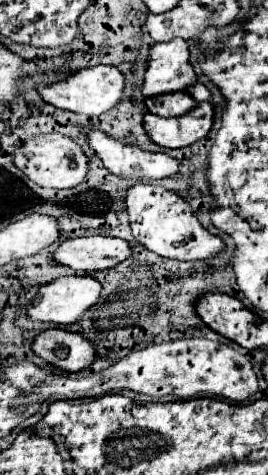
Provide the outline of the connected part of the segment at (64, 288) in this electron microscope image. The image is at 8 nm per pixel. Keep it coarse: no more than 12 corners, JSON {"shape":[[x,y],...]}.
{"shape":[[93,276],[43,284],[27,316],[67,326],[99,302]]}

